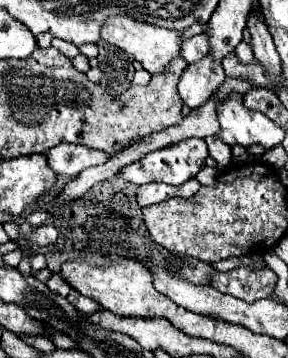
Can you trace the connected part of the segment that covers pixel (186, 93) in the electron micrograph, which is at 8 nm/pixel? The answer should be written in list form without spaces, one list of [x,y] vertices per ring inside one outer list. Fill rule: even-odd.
[[[209,55],[201,61],[187,65],[179,79],[179,97],[187,107],[201,107],[225,81],[223,67],[213,69],[213,61]]]

